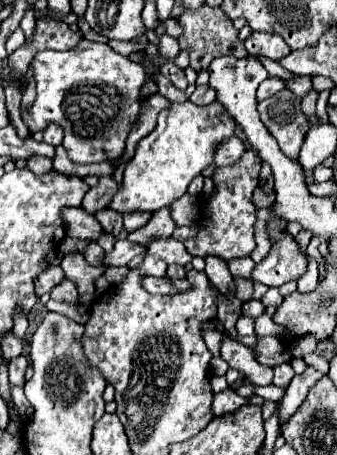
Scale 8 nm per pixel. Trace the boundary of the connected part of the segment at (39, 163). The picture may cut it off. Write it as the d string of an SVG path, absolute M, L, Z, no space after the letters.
M33 155L33 157L27 157L27 167L35 175L41 175L41 173L45 173L45 171L51 169L51 159L49 157L37 157L37 155Z

